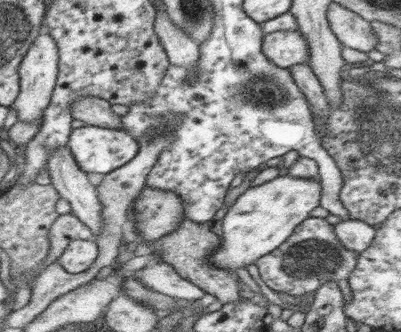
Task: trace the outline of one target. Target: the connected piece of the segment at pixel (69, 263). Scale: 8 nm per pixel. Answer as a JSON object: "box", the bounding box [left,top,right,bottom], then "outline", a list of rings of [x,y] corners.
{"box":[59,240,99,274],"outline":[[[71,240],[65,251],[59,256],[62,268],[76,274],[87,271],[96,260],[99,246],[91,240]]]}

